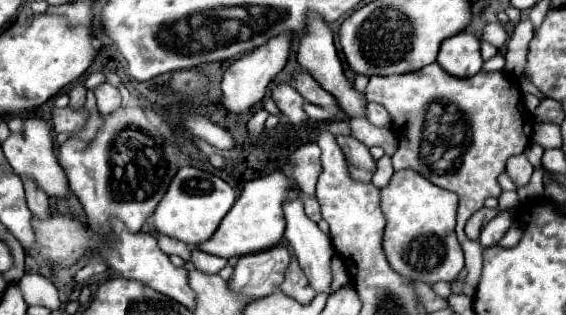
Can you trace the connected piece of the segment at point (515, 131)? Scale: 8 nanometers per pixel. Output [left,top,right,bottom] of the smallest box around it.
[366,63,535,297]

